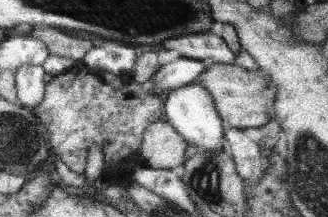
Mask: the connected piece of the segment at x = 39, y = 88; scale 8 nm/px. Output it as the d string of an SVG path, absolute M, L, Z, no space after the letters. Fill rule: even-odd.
M25 64L16 71L17 98L20 105L29 109L34 109L37 104L41 104L45 96L45 78L42 65L33 66Z

